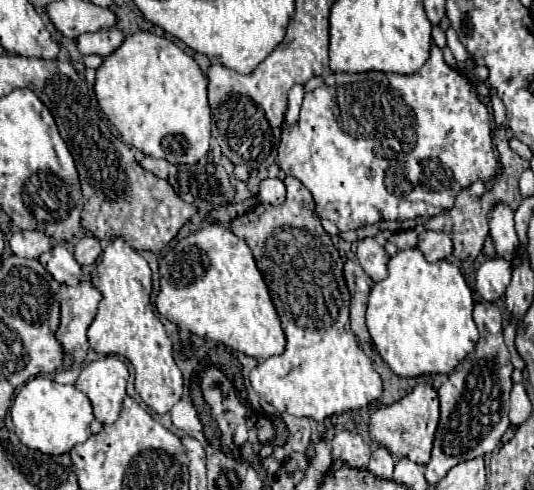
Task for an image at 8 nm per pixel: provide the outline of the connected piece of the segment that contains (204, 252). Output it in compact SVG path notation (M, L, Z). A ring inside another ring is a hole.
M210 224L196 234L178 240L176 246L160 260L160 292L156 296L156 308L160 308L158 312L178 328L222 342L224 346L252 358L270 358L282 354L286 348L286 336L282 334L278 312L270 302L270 294L262 282L262 274L258 274L250 248L232 230L224 230L220 224Z

